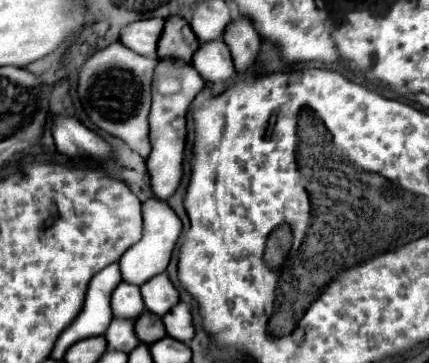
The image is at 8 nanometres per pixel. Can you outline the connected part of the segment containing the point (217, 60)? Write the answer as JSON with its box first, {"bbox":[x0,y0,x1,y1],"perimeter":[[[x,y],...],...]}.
{"bbox":[192,39,236,83],"perimeter":[[[222,39],[200,43],[200,49],[192,57],[192,65],[206,81],[212,81],[212,83],[228,81],[230,77],[236,75],[230,49],[228,45],[224,45]]]}

